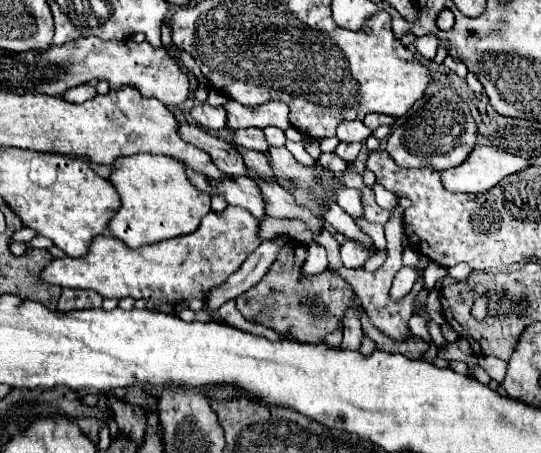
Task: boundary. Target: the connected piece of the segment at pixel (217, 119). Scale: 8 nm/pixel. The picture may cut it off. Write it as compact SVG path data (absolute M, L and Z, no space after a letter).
M204 102L204 104L194 106L190 110L190 116L208 132L218 132L226 126L226 110L222 106L210 106Z

